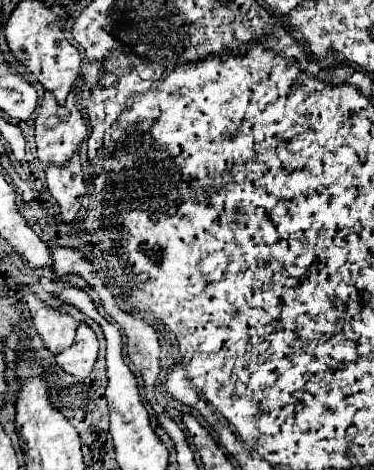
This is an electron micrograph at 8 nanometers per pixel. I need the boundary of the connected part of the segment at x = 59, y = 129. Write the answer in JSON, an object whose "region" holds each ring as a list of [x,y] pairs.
{"region":[[[72,90],[66,98],[64,104],[58,104],[58,100],[54,98],[52,92],[46,92],[38,114],[34,118],[34,130],[36,130],[36,146],[38,146],[38,158],[42,160],[44,168],[48,164],[64,164],[70,154],[76,152],[76,148],[80,146],[80,142],[86,138],[88,134],[88,126],[86,126],[86,118],[78,108],[78,94]]]}

